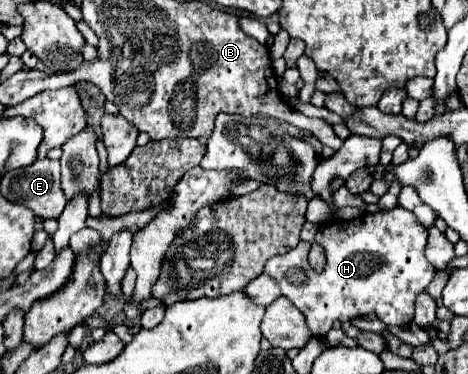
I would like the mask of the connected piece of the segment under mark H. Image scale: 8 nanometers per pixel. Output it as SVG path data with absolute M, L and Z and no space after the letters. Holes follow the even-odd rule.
M398 206L394 210L364 214L350 222L334 218L320 224L316 244L320 244L326 252L322 272L314 272L308 264L308 242L300 242L284 256L274 256L264 266L264 274L272 276L272 280L280 284L282 294L304 314L312 336L322 338L336 320L346 322L364 314L376 314L386 326L404 326L412 322L416 294L428 288L436 270L424 256L424 226L410 210ZM290 266L302 266L308 274L304 288L288 284L284 274Z

